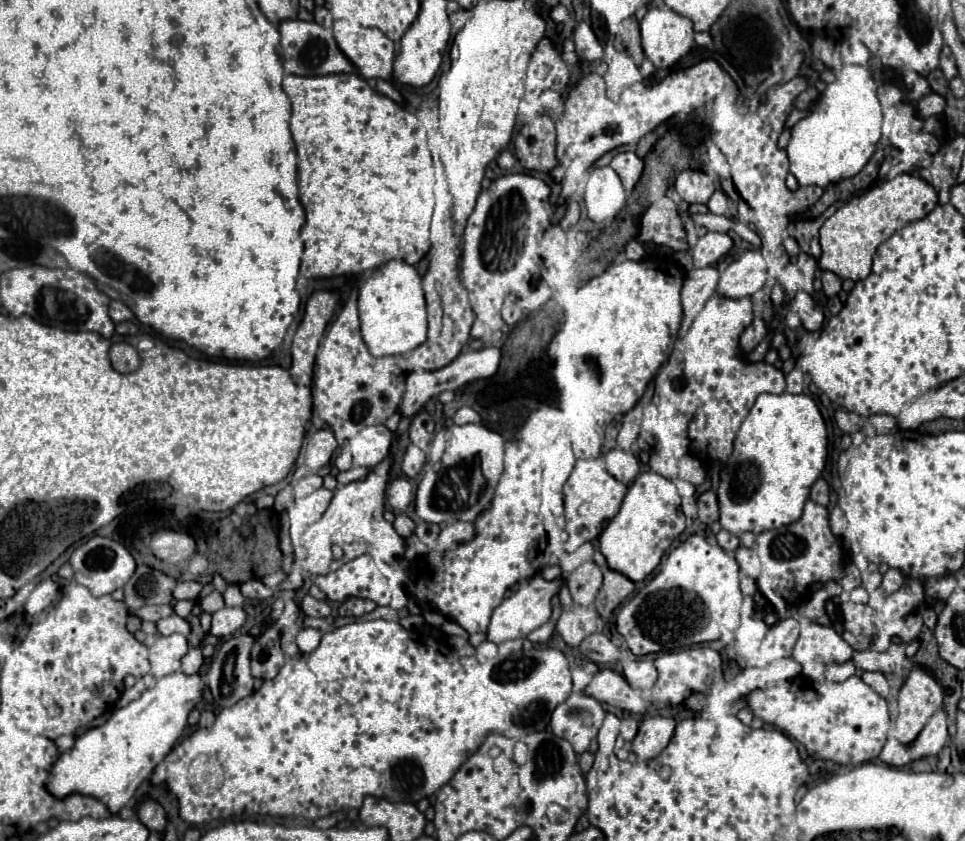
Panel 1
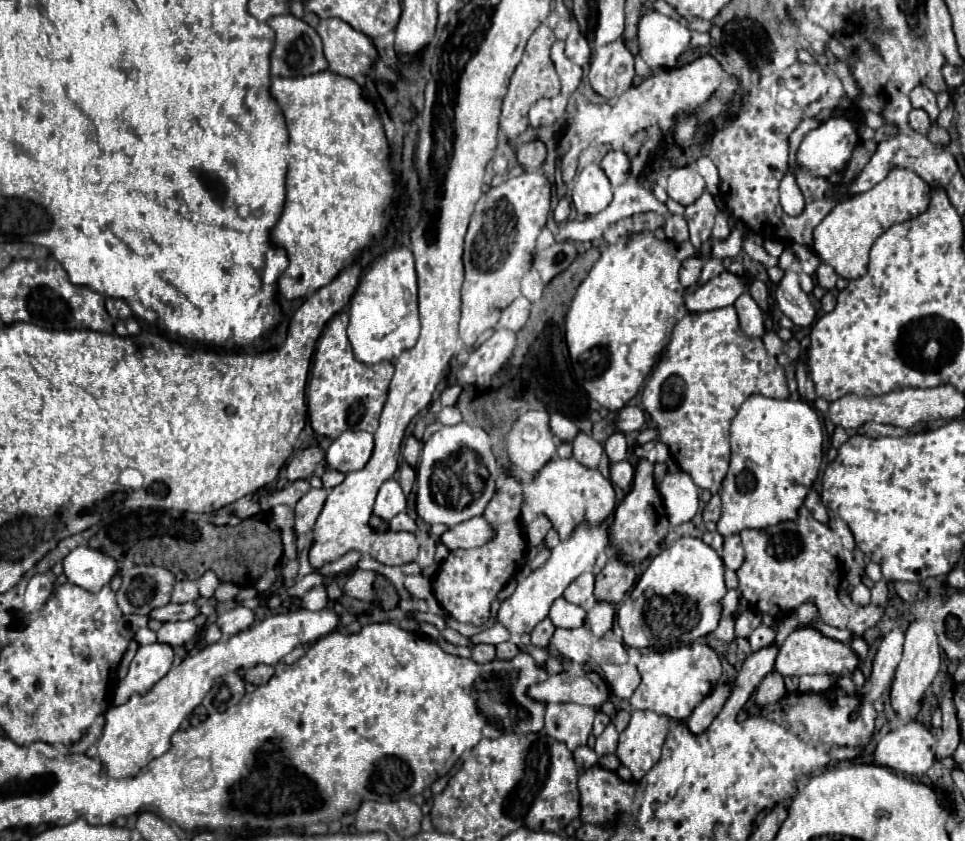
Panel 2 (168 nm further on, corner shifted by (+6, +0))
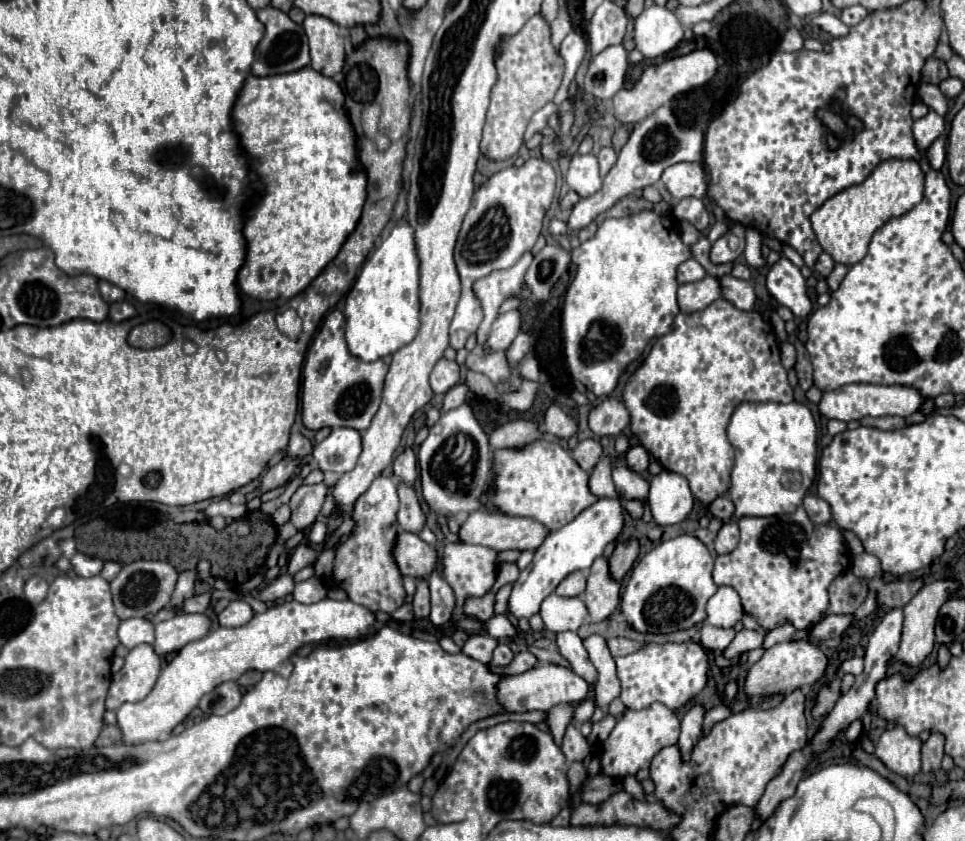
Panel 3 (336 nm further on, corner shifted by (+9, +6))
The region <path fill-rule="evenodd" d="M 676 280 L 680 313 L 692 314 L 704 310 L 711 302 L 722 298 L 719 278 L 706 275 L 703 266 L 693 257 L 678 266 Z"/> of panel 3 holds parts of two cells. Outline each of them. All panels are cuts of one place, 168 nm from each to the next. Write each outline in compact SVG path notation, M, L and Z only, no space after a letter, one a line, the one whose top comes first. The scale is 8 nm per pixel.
M693 257L687 261L683 261L677 268L676 280L678 285L688 284L691 282L699 282L706 276L706 271L703 266Z
M706 275L699 282L678 285L677 302L680 313L692 314L707 308L711 302L722 298L719 278Z

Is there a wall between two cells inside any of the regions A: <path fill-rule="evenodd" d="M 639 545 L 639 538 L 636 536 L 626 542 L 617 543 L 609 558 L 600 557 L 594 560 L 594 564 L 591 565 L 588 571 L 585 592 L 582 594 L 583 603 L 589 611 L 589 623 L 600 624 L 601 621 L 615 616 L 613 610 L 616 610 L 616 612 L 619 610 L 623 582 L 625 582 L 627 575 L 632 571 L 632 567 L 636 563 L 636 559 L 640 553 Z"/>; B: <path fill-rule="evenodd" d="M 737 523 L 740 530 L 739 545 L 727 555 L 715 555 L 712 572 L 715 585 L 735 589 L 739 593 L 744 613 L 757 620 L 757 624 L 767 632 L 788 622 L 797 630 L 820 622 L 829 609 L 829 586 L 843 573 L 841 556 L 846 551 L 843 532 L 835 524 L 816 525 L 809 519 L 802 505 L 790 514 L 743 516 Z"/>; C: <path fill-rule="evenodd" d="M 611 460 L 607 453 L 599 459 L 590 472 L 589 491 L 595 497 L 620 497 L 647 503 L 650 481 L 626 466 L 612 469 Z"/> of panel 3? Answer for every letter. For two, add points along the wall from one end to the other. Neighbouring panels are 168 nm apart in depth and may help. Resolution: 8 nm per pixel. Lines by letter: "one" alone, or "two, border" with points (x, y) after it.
A: two, border (608, 558), (607, 563), (610, 575), (622, 582)
B: one
C: two, border (612, 469), (611, 478), (614, 490), (618, 496)

